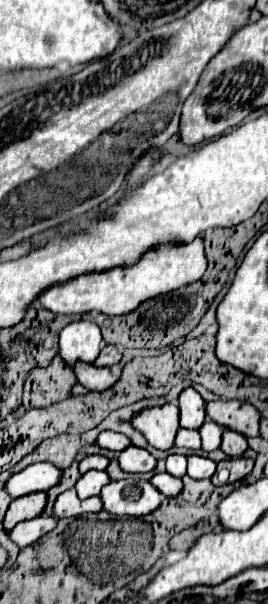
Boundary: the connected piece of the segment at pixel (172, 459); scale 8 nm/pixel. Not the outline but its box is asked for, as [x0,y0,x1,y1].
[167,455,187,477]

